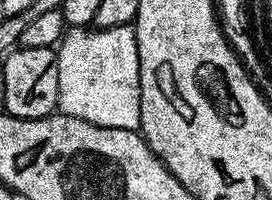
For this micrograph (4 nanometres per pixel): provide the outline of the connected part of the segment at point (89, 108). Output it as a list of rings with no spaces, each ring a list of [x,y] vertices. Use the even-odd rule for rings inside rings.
[[[132,24],[113,28],[85,26],[65,31],[58,45],[56,61],[58,62],[58,108],[63,115],[82,118],[94,126],[110,126],[122,130],[139,129],[140,67],[136,30]]]

